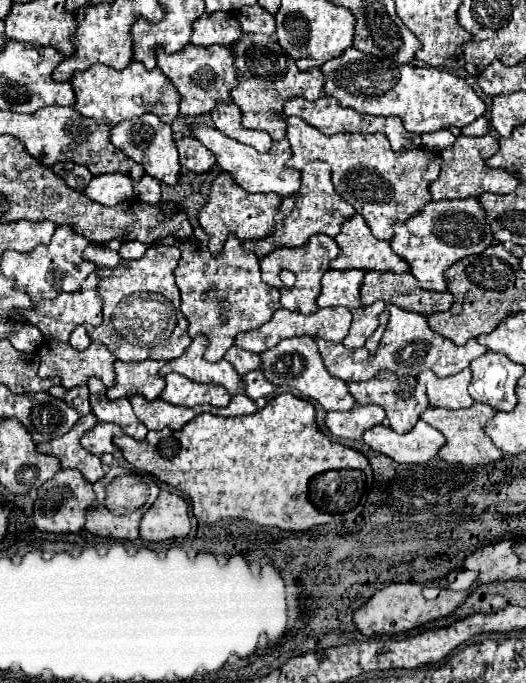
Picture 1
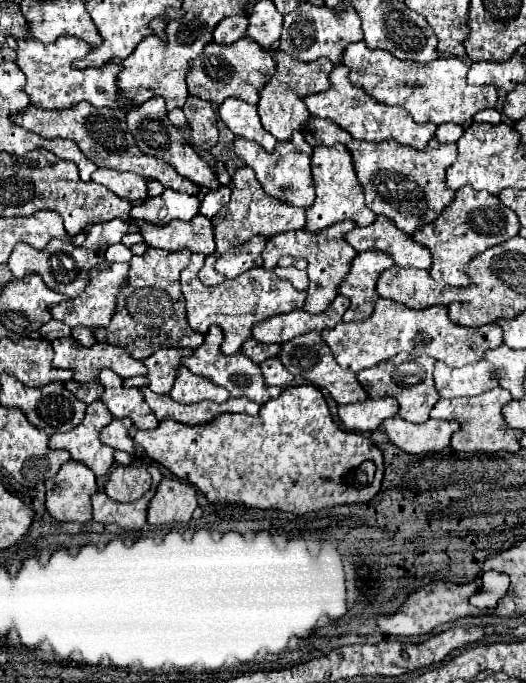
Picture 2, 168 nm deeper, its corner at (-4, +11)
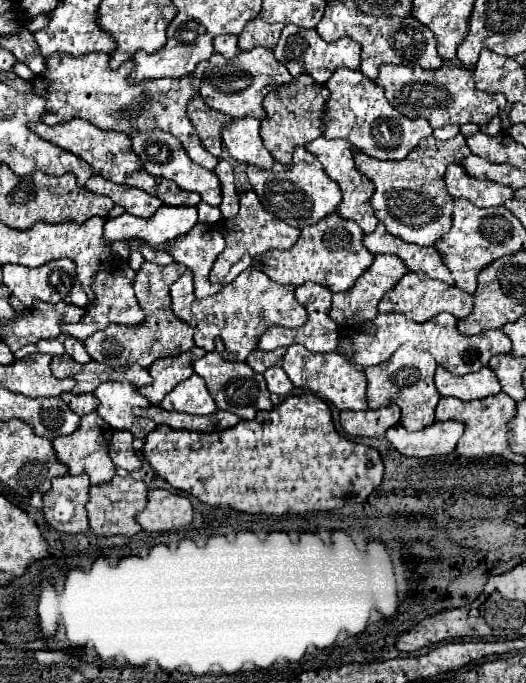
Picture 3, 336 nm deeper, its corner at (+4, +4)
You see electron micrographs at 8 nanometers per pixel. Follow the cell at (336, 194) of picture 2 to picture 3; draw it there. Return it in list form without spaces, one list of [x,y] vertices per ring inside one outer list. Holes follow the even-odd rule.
[[[317,138],[317,140],[309,142],[305,148],[309,148],[309,152],[313,152],[313,154],[319,158],[319,162],[323,164],[325,172],[329,174],[329,178],[335,180],[335,182],[339,184],[339,188],[343,190],[343,202],[341,202],[341,206],[339,206],[337,212],[339,212],[343,218],[355,220],[355,222],[363,228],[365,234],[373,232],[375,226],[379,224],[379,220],[375,218],[375,210],[373,210],[373,206],[369,204],[369,200],[371,200],[375,188],[373,188],[373,182],[371,182],[365,174],[361,174],[361,172],[355,168],[353,154],[357,152],[357,148],[353,148],[353,144],[349,144],[349,142],[345,142],[345,140],[327,140],[327,138]]]

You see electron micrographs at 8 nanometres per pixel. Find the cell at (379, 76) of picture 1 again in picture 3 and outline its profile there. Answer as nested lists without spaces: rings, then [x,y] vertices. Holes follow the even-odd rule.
[[[443,64],[435,70],[423,70],[421,66],[381,66],[377,76],[377,84],[385,90],[391,106],[397,108],[407,118],[425,118],[433,128],[441,128],[445,124],[489,124],[493,116],[499,116],[507,108],[507,100],[501,94],[481,92],[469,86],[471,68]]]

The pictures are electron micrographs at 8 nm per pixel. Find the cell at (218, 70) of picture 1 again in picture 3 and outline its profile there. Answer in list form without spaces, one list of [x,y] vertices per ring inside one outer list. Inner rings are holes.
[[[253,48],[249,52],[239,52],[235,58],[223,58],[221,54],[213,54],[209,60],[201,62],[195,68],[193,78],[201,80],[199,94],[213,110],[229,114],[233,118],[253,116],[259,120],[265,118],[263,98],[275,88],[293,80],[287,68],[281,62],[277,62],[271,48]]]

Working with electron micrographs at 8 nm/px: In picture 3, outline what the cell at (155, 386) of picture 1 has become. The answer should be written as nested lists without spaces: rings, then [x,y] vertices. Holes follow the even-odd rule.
[[[193,346],[189,352],[173,358],[161,358],[155,360],[149,368],[153,384],[139,388],[143,396],[147,396],[153,404],[159,404],[165,394],[169,394],[179,382],[187,380],[193,374],[193,360],[201,356],[201,348]]]

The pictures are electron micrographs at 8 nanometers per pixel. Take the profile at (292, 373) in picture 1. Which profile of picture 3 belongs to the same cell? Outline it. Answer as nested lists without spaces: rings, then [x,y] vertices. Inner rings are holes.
[[[293,344],[287,348],[287,354],[283,358],[283,370],[291,378],[291,382],[299,388],[307,388],[313,394],[321,394],[323,400],[331,402],[339,410],[365,410],[365,374],[359,368],[353,368],[341,354],[317,354],[309,352],[301,344]]]

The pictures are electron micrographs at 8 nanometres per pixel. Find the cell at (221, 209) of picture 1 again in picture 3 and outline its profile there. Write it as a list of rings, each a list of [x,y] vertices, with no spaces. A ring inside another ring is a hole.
[[[247,190],[243,192],[241,196],[241,208],[239,208],[239,214],[237,218],[233,220],[221,220],[221,232],[225,236],[225,242],[227,242],[227,250],[221,252],[213,264],[213,270],[211,270],[211,276],[209,280],[213,282],[223,282],[223,278],[229,274],[231,266],[237,264],[243,256],[259,256],[259,254],[265,254],[267,250],[289,250],[295,246],[295,242],[299,240],[299,230],[297,228],[291,228],[289,224],[277,220],[275,216],[271,216],[259,202],[257,194],[253,190]]]

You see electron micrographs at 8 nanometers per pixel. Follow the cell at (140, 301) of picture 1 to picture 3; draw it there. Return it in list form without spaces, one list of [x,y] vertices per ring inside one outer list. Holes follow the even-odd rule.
[[[145,262],[135,278],[135,296],[139,300],[139,306],[145,310],[145,322],[139,326],[111,324],[101,334],[93,334],[85,342],[85,348],[91,354],[91,358],[95,362],[115,366],[115,368],[129,366],[129,364],[139,364],[139,366],[149,368],[159,358],[171,358],[171,356],[177,356],[177,354],[193,348],[195,346],[193,328],[189,328],[183,320],[175,318],[171,312],[169,286],[175,280],[179,280],[183,272],[185,272],[185,266],[181,266],[177,262],[167,264],[167,266]]]

